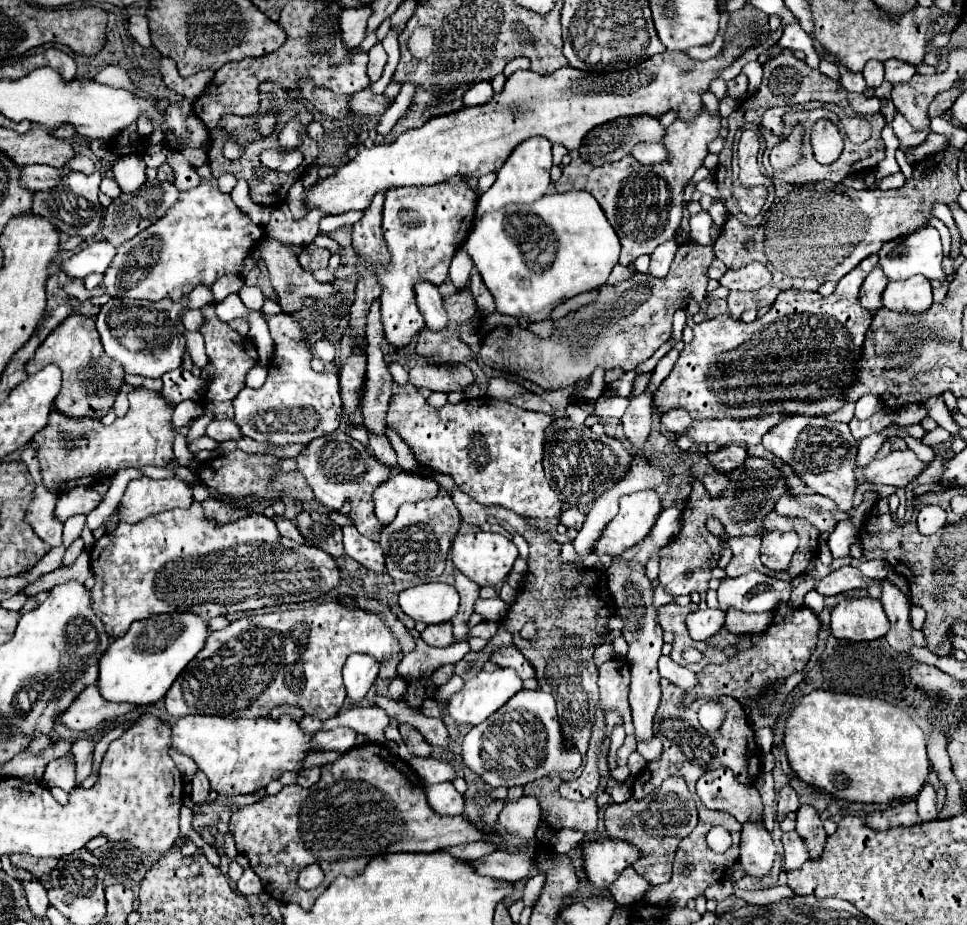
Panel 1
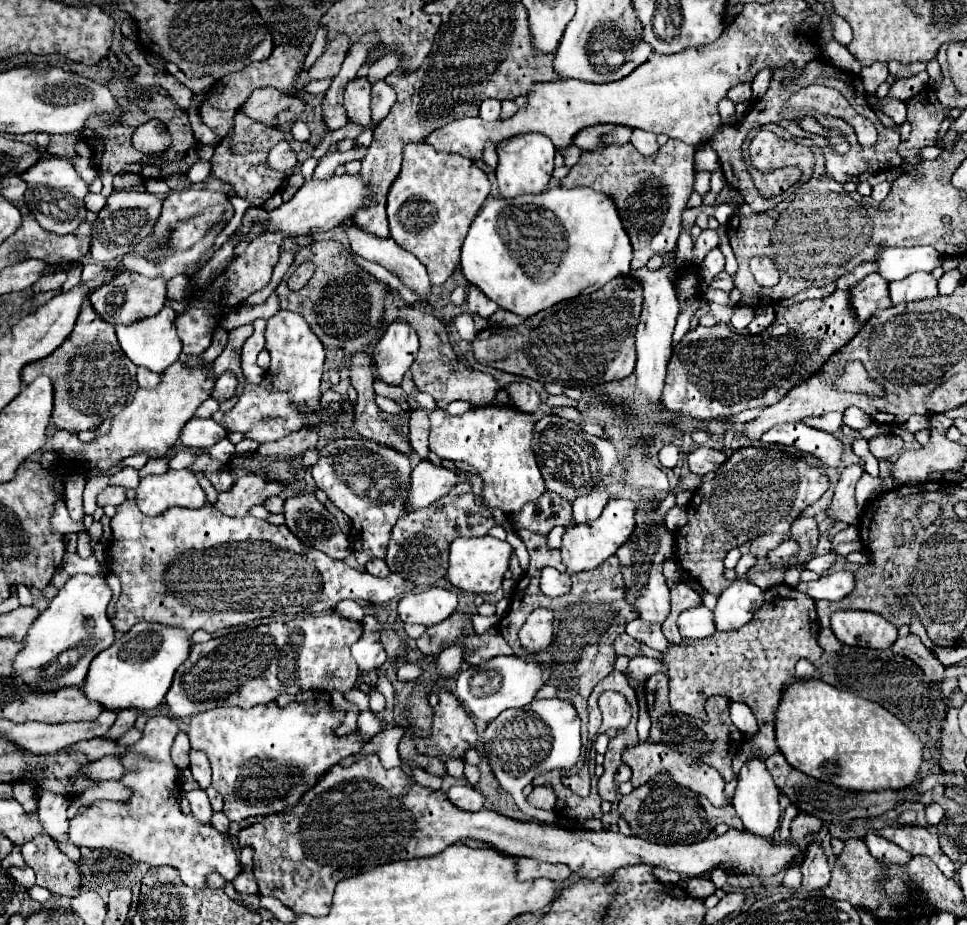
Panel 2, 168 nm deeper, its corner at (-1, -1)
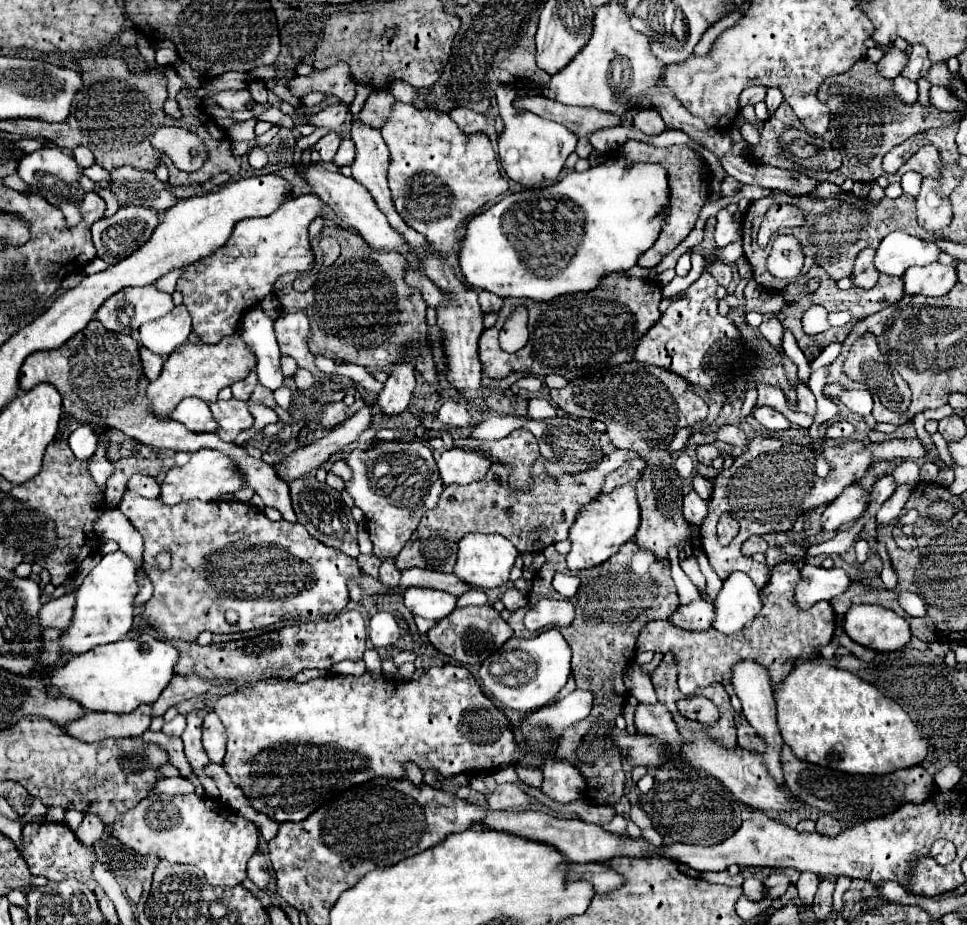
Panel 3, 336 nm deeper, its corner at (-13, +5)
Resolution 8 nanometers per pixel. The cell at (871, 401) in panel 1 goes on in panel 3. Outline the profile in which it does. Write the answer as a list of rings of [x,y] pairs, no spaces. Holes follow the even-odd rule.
[[[837,384],[833,386],[827,386],[827,394],[831,396],[837,396],[853,414],[859,414],[859,416],[869,416],[871,414],[871,408],[873,408],[873,400],[871,400],[871,394],[867,390],[843,390],[839,388]]]

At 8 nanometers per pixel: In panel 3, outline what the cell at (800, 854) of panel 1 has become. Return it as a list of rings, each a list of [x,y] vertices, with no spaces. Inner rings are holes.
[[[801,874],[795,886],[797,886],[797,892],[799,892],[801,904],[811,906],[811,904],[813,904],[815,890],[817,890],[817,886],[819,886],[819,876],[817,876],[817,874]]]

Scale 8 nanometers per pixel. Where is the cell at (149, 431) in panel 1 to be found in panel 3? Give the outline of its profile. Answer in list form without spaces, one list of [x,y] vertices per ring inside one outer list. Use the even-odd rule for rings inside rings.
[[[239,334],[223,338],[219,344],[191,344],[175,350],[163,364],[163,372],[157,380],[149,382],[147,386],[147,398],[153,414],[159,418],[169,418],[171,410],[183,400],[183,398],[201,398],[205,402],[215,402],[217,392],[225,386],[231,386],[233,382],[245,378],[249,370],[255,366],[255,356],[249,352],[245,342]]]

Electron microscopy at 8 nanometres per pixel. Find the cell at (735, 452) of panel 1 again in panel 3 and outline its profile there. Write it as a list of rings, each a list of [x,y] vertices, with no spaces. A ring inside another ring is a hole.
[[[701,444],[697,448],[697,460],[705,466],[711,466],[711,462],[719,456],[719,450],[713,444]]]

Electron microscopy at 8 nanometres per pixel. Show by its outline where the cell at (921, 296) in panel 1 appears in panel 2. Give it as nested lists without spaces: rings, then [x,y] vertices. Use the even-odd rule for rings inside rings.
[[[915,272],[899,282],[891,282],[889,294],[891,294],[893,304],[901,304],[901,302],[935,298],[939,294],[939,290],[937,290],[937,280],[933,278],[933,274]]]

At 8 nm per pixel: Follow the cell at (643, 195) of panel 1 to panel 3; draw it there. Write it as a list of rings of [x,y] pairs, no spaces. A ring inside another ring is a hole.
[[[627,140],[615,154],[613,158],[625,158],[629,162],[653,162],[659,164],[667,170],[667,180],[669,180],[669,208],[665,210],[667,218],[663,224],[663,230],[659,232],[659,238],[655,240],[655,246],[651,246],[641,258],[639,258],[639,266],[645,268],[653,268],[657,266],[665,254],[669,254],[673,248],[677,248],[687,234],[693,230],[699,210],[703,206],[703,202],[709,198],[709,170],[705,166],[705,162],[699,158],[699,154],[695,154],[691,148],[687,146],[667,146],[667,148],[655,148],[649,146],[645,142],[639,140]],[[699,160],[701,160],[701,170],[699,170]]]

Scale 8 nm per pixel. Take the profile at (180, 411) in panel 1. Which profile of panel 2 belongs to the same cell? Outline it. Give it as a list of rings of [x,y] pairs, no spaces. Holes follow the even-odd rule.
[[[207,398],[207,400],[197,408],[197,414],[195,414],[195,416],[207,418],[207,416],[211,416],[211,414],[217,412],[217,410],[219,410],[219,402],[215,402],[213,398]]]

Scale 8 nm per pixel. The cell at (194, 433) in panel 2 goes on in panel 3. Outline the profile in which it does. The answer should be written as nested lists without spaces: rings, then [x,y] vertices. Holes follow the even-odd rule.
[[[185,398],[183,402],[179,402],[171,418],[179,420],[187,430],[193,430],[193,432],[215,432],[217,430],[217,422],[211,416],[207,402],[199,398]]]

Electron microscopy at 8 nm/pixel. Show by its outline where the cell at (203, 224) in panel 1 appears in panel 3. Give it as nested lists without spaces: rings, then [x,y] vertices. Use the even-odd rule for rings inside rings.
[[[155,284],[139,286],[139,288],[127,288],[119,290],[119,294],[113,294],[103,302],[103,306],[97,310],[95,318],[113,332],[131,334],[141,324],[149,320],[157,320],[173,310],[171,294],[159,290]]]

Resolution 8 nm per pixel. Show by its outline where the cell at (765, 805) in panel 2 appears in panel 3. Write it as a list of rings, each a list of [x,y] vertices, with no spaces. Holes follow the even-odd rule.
[[[743,660],[739,662],[735,668],[733,668],[733,686],[735,686],[735,692],[737,696],[741,698],[743,702],[743,714],[747,718],[747,722],[755,728],[757,736],[765,742],[765,752],[761,752],[761,758],[765,762],[765,768],[767,772],[773,776],[773,780],[777,782],[779,788],[785,788],[785,782],[783,782],[783,768],[781,768],[781,748],[783,748],[783,738],[779,734],[779,728],[777,728],[777,716],[775,716],[775,698],[773,698],[773,686],[769,682],[769,674],[767,670],[753,662],[753,660]]]

